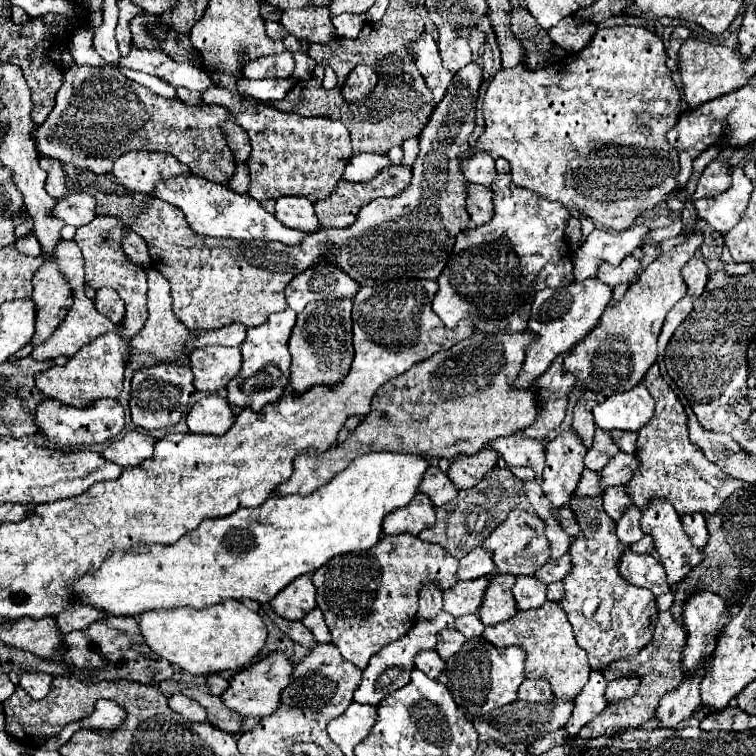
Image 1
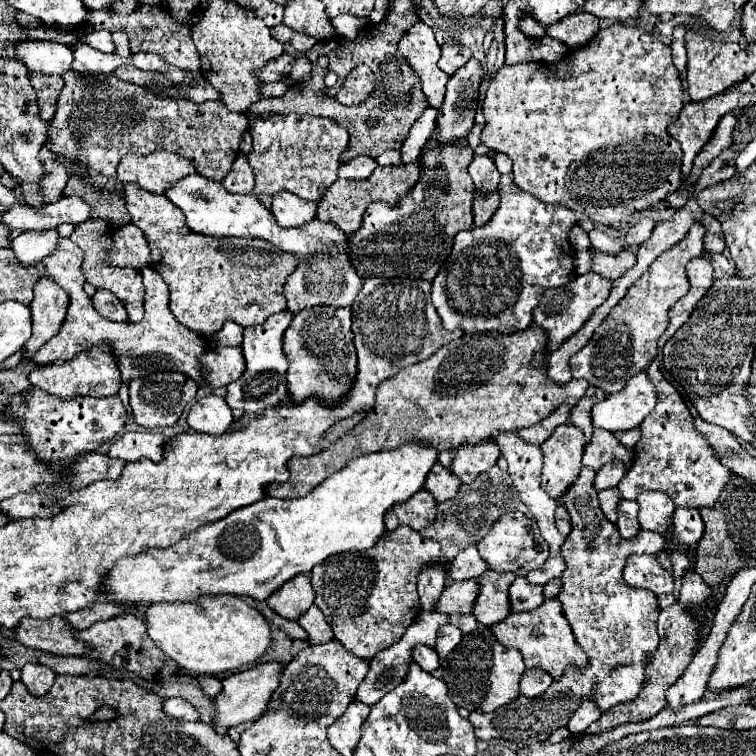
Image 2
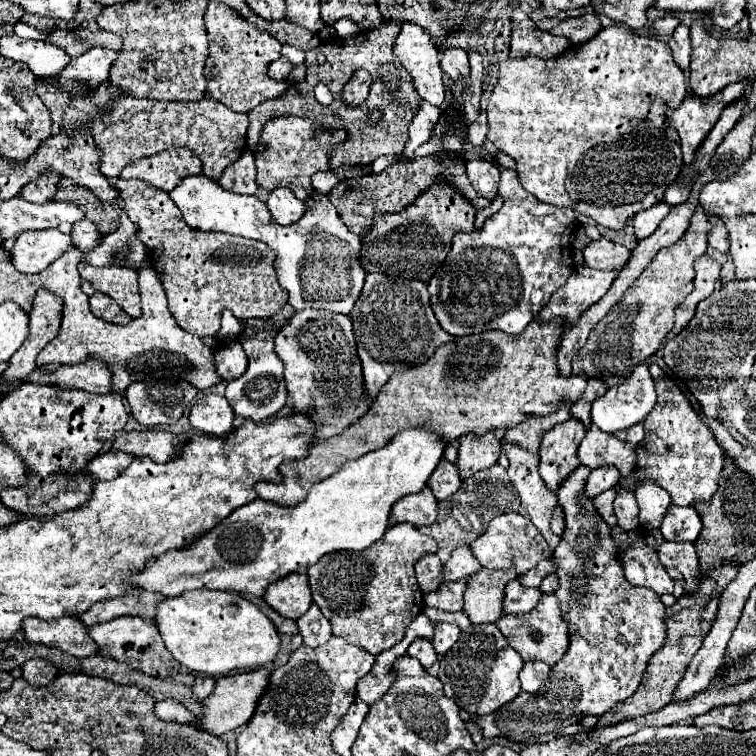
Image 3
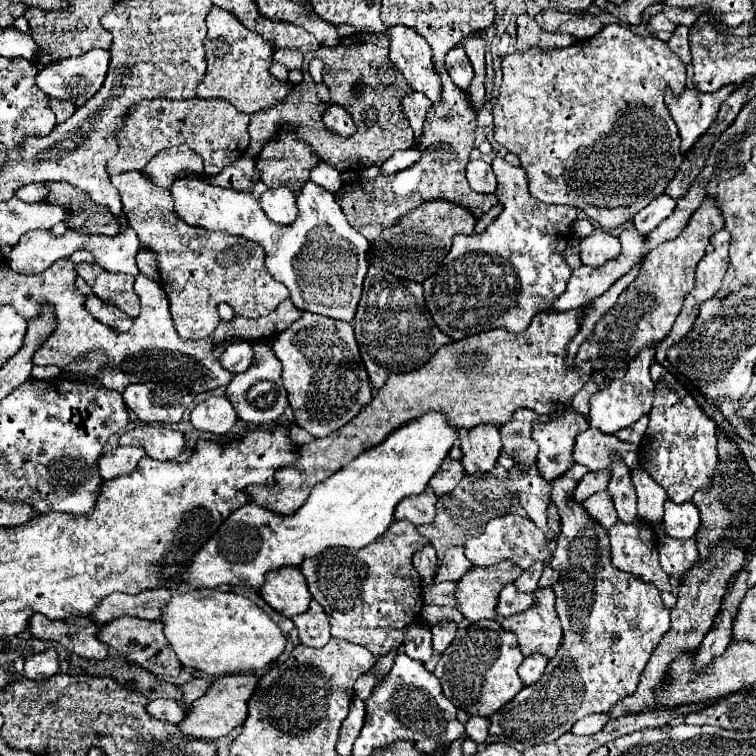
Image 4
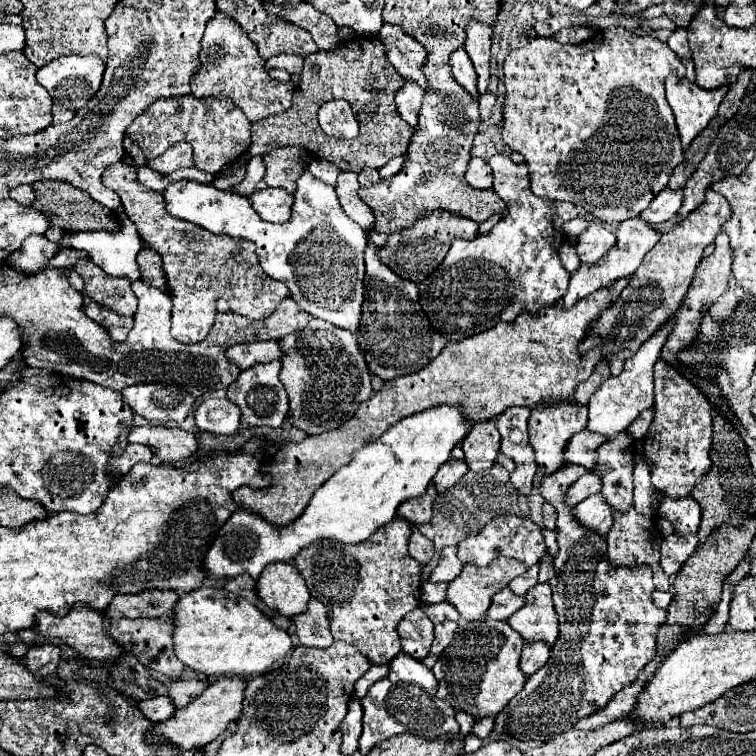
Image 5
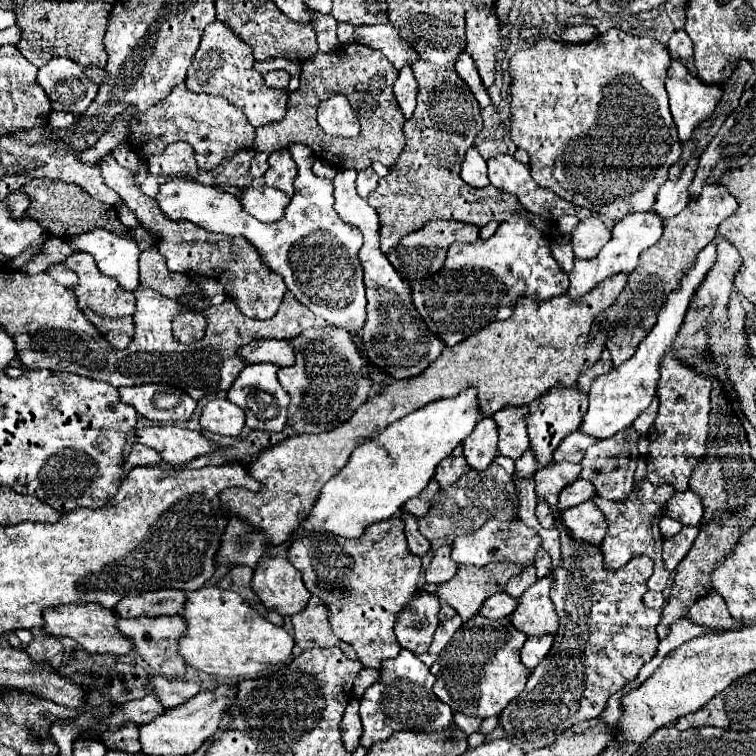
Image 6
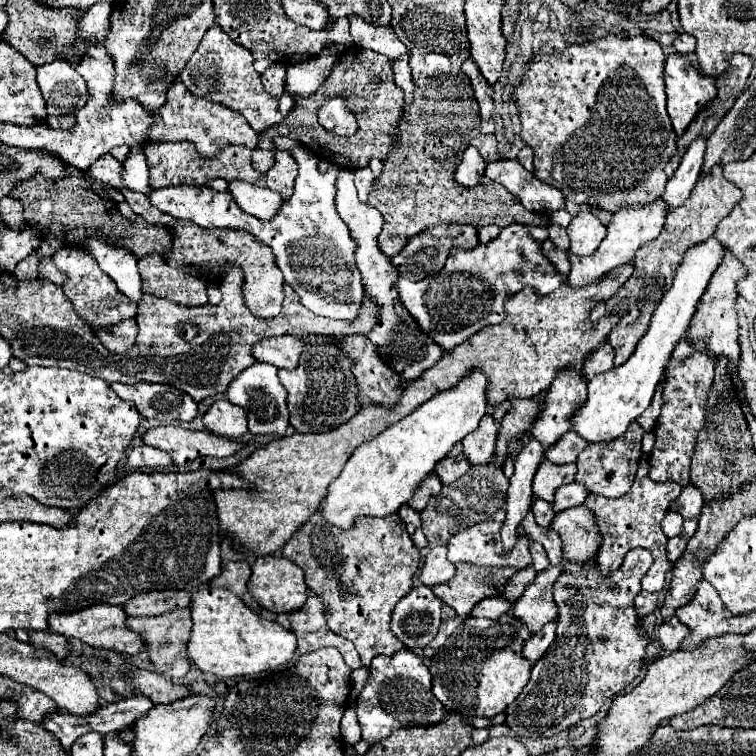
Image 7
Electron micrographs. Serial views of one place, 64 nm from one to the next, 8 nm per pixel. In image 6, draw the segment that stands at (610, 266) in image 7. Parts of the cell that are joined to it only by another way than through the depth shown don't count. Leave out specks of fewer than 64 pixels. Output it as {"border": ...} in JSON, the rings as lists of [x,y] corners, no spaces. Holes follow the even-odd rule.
{"border":[[[644,212],[644,214],[630,214],[626,218],[622,218],[620,222],[616,222],[616,226],[612,228],[612,240],[602,248],[602,252],[598,254],[598,258],[594,260],[576,260],[572,272],[570,272],[570,288],[568,288],[568,296],[580,298],[586,292],[590,292],[594,286],[598,286],[600,282],[604,282],[606,278],[614,276],[614,274],[632,274],[638,266],[638,258],[640,254],[654,246],[662,236],[662,218],[658,218],[654,212]]]}

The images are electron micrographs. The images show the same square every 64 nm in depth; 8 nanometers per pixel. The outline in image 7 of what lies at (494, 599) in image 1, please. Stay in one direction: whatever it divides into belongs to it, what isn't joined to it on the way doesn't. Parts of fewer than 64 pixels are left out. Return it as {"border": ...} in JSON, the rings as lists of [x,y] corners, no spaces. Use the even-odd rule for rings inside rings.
{"border":[[[458,564],[456,576],[446,584],[438,584],[432,592],[450,608],[456,610],[460,618],[468,618],[472,608],[488,598],[500,596],[504,584],[516,574],[516,568],[510,566],[474,566],[474,564]]]}

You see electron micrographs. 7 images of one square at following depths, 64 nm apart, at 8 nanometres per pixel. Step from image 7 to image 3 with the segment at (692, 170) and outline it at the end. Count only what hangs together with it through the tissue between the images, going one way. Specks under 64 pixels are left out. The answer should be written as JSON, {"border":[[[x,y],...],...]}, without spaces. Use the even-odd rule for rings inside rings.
{"border":[[[658,202],[652,208],[638,212],[638,216],[634,218],[634,234],[636,234],[636,238],[642,240],[642,238],[650,236],[656,230],[656,226],[660,224],[660,220],[666,218],[668,212],[670,212],[670,204],[666,204],[666,202]]]}

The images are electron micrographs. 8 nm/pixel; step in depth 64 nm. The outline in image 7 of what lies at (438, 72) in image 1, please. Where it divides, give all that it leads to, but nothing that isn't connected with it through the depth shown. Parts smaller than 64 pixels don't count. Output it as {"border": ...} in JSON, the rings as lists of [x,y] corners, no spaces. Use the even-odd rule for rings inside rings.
{"border":[[[350,16],[350,34],[356,46],[380,52],[390,60],[400,60],[404,54],[408,54],[408,48],[398,40],[392,26],[380,28],[362,22],[362,18],[358,16]]]}

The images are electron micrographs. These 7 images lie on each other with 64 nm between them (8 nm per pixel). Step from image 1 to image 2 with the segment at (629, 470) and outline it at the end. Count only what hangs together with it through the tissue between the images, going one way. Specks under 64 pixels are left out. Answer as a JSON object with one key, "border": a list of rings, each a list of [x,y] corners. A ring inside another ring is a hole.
{"border":[[[614,460],[610,464],[604,464],[598,472],[596,472],[596,480],[594,486],[596,490],[606,490],[606,488],[616,488],[618,482],[622,480],[622,476],[628,472],[628,464],[622,464],[620,460]]]}

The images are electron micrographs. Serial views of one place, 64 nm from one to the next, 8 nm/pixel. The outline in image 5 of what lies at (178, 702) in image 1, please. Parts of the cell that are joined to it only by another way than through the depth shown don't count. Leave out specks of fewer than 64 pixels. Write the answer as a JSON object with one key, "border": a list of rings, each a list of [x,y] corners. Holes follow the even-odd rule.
{"border":[[[156,696],[150,700],[140,700],[136,706],[142,708],[146,718],[152,722],[164,722],[164,720],[172,718],[176,712],[176,708],[174,708],[174,704],[170,704],[168,696]]]}

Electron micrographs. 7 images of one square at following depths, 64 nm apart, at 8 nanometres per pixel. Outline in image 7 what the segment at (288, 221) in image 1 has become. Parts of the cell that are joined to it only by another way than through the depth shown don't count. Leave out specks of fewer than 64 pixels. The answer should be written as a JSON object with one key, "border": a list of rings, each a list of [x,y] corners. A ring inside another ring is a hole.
{"border":[[[230,182],[230,192],[236,204],[246,214],[260,220],[270,220],[278,214],[278,208],[284,204],[284,198],[278,192],[250,182]]]}

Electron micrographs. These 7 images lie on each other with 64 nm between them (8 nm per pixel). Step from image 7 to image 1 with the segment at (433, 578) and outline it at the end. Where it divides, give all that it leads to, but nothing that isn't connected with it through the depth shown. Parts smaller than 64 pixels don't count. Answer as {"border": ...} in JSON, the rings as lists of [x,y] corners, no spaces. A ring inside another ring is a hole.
{"border":[[[474,548],[468,556],[464,556],[460,560],[460,570],[458,570],[458,578],[460,580],[474,580],[474,578],[482,578],[488,576],[494,568],[492,562],[492,554],[486,548]]]}

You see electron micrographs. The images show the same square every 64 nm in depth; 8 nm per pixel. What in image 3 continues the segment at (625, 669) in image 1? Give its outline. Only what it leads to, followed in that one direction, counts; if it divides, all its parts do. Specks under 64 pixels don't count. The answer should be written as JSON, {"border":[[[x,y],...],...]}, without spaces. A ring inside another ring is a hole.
{"border":[[[726,564],[726,566],[722,566],[718,570],[712,570],[710,576],[702,576],[702,582],[700,582],[700,586],[698,586],[698,590],[694,594],[684,594],[682,598],[676,600],[674,606],[666,608],[666,640],[664,640],[662,648],[650,658],[638,692],[634,696],[630,696],[628,700],[618,702],[610,712],[602,714],[596,728],[618,724],[618,722],[622,722],[626,718],[638,718],[638,716],[658,712],[672,700],[672,692],[674,692],[678,680],[682,678],[682,674],[684,674],[686,666],[690,664],[692,656],[702,646],[704,636],[710,632],[710,626],[712,626],[714,618],[716,618],[716,608],[718,608],[720,594],[734,580],[734,576],[738,574],[738,568],[740,566]]]}

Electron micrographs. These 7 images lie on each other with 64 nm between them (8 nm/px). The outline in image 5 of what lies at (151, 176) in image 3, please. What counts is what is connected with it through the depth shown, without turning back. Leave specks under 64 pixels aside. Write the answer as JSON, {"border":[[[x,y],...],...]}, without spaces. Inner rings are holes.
{"border":[[[178,142],[170,146],[162,156],[150,160],[148,166],[162,176],[168,176],[178,168],[192,167],[194,166],[193,149],[186,142]]]}

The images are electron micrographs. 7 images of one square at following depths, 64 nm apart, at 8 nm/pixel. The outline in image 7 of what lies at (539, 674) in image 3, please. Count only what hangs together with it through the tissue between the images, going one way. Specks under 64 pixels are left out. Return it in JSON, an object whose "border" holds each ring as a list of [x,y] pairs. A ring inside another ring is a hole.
{"border":[[[556,622],[546,624],[538,634],[534,634],[534,636],[524,644],[522,656],[526,656],[526,660],[532,660],[532,664],[538,662],[538,660],[544,656],[544,652],[548,650],[548,646],[554,642],[554,638],[556,638],[554,630],[556,630]]]}

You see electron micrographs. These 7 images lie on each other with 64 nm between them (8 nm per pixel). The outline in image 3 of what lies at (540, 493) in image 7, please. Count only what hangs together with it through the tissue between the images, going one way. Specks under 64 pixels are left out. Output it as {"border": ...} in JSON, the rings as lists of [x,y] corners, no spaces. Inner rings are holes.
{"border":[[[578,466],[574,474],[570,474],[568,480],[556,492],[558,504],[564,508],[566,532],[562,534],[562,540],[552,554],[552,560],[556,562],[558,568],[556,574],[560,578],[560,588],[556,590],[556,596],[560,600],[562,618],[566,620],[570,630],[570,648],[566,656],[550,670],[548,682],[538,692],[534,694],[520,692],[512,702],[504,704],[496,712],[486,716],[476,716],[476,726],[482,730],[484,738],[504,736],[518,744],[548,742],[556,736],[556,732],[560,732],[570,724],[576,724],[576,720],[584,714],[602,716],[614,704],[630,698],[636,692],[650,656],[662,646],[666,638],[664,604],[660,602],[660,596],[650,588],[632,586],[624,578],[622,562],[618,560],[618,548],[614,546],[612,540],[612,528],[598,516],[594,500],[584,494],[588,474],[590,468]]]}

